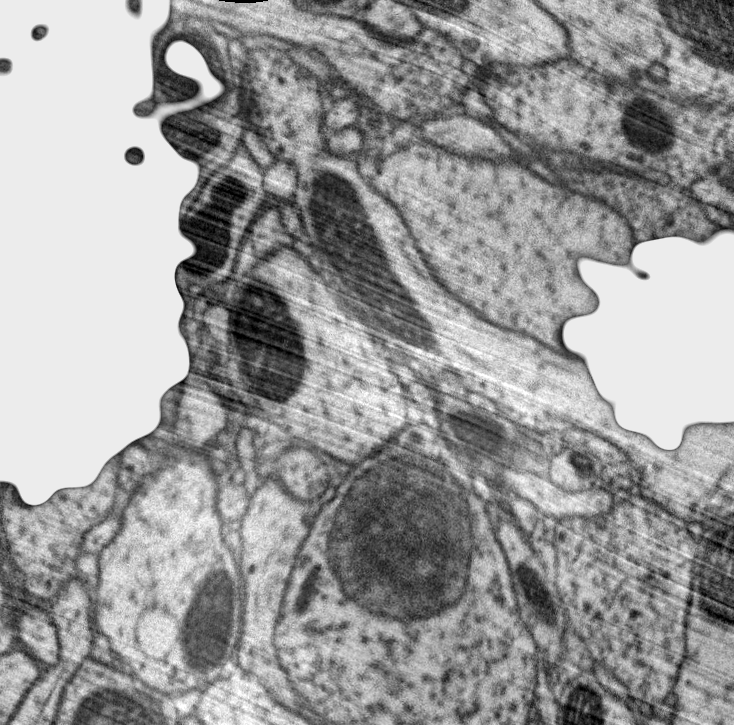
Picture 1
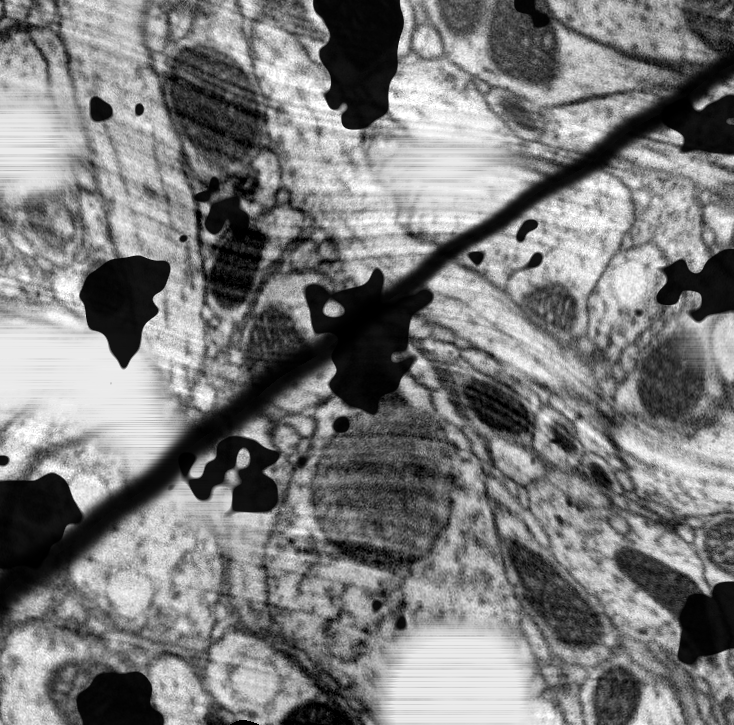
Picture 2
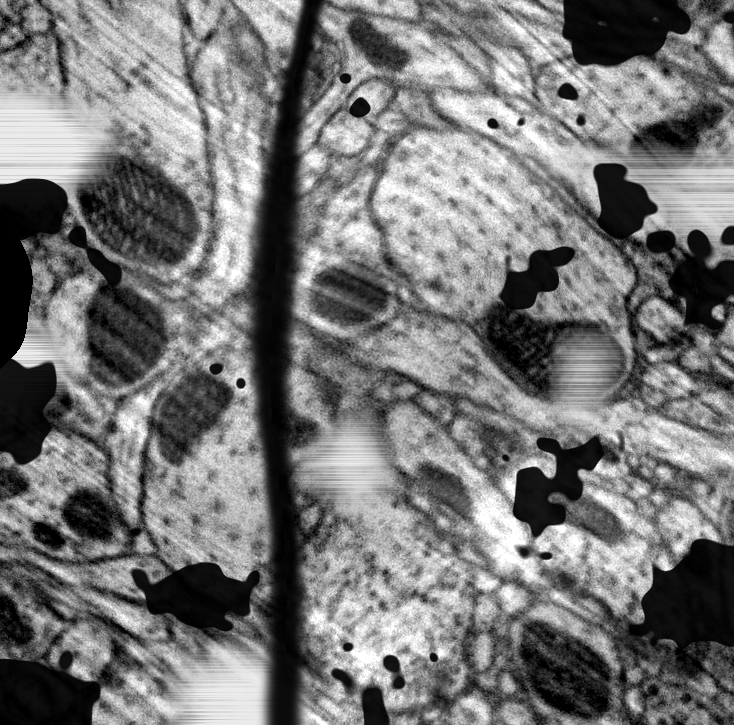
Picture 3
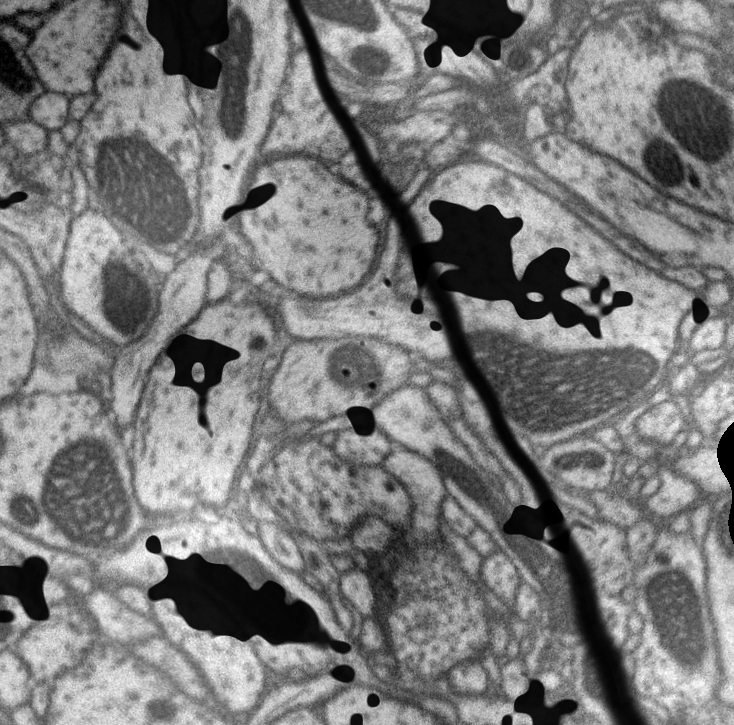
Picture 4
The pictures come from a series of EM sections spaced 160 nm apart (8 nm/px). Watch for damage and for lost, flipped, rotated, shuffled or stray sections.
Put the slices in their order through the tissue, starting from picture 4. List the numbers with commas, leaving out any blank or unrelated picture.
4, 3, 2, 1

